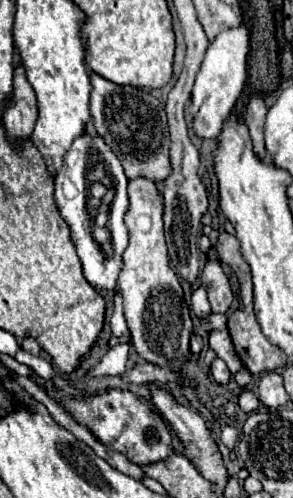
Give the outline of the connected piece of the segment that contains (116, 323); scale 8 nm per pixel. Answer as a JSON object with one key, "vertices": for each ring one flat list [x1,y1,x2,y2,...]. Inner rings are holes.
{"vertices":[[116,290,116,294,114,294,114,312,110,316,110,328,112,328,112,334,120,334,120,338,124,334,128,334,126,320,124,320,124,314,122,314,122,296,120,296,120,290]]}

